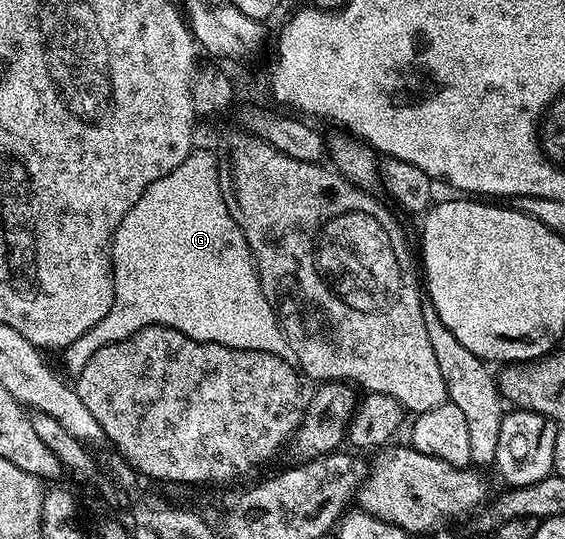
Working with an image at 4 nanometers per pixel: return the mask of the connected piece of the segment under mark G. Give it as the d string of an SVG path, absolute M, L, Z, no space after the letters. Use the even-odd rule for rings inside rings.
M194 148L187 159L175 167L175 171L163 175L163 179L155 179L155 183L139 195L139 203L123 215L123 223L119 223L113 236L113 282L115 295L111 311L107 311L107 315L87 331L87 335L79 335L75 343L63 350L66 374L81 373L95 351L119 343L152 325L174 329L196 341L219 343L239 351L270 353L288 365L297 365L295 351L291 351L291 343L287 343L281 324L277 322L277 310L263 295L257 264L253 262L247 239L243 231L239 231L239 223L231 219L231 211L227 211L219 187L217 153L214 150Z

